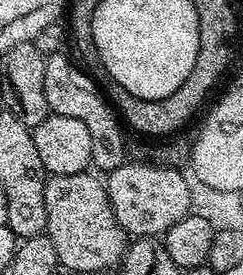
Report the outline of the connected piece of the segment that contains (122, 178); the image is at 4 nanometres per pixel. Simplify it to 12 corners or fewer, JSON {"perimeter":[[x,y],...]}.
{"perimeter":[[127,161],[105,176],[127,236],[162,237],[190,214],[177,167]]}

